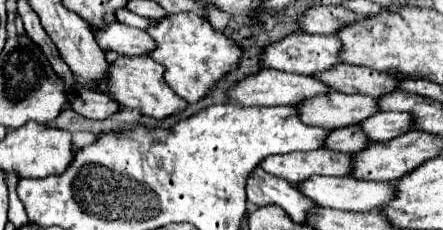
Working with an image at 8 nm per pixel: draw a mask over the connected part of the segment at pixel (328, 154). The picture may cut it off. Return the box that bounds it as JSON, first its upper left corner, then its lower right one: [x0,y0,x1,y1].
[260,148,352,184]

